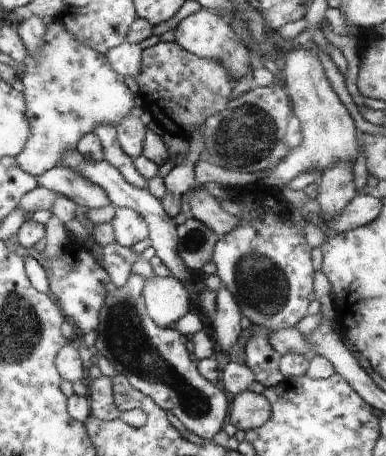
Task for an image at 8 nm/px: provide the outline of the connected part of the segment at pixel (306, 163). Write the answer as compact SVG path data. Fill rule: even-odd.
M309 43L300 48L292 46L281 57L280 68L285 74L285 86L294 103L295 116L301 123L303 131L303 142L300 146L291 150L290 154L279 161L277 166L272 168L269 176L259 180L258 186L275 187L281 189L286 187L300 172L312 168L325 171L328 166L334 165L337 161L355 163L357 156L357 128L347 112L347 108L341 104L337 94L333 92L325 68L319 57L312 51Z

